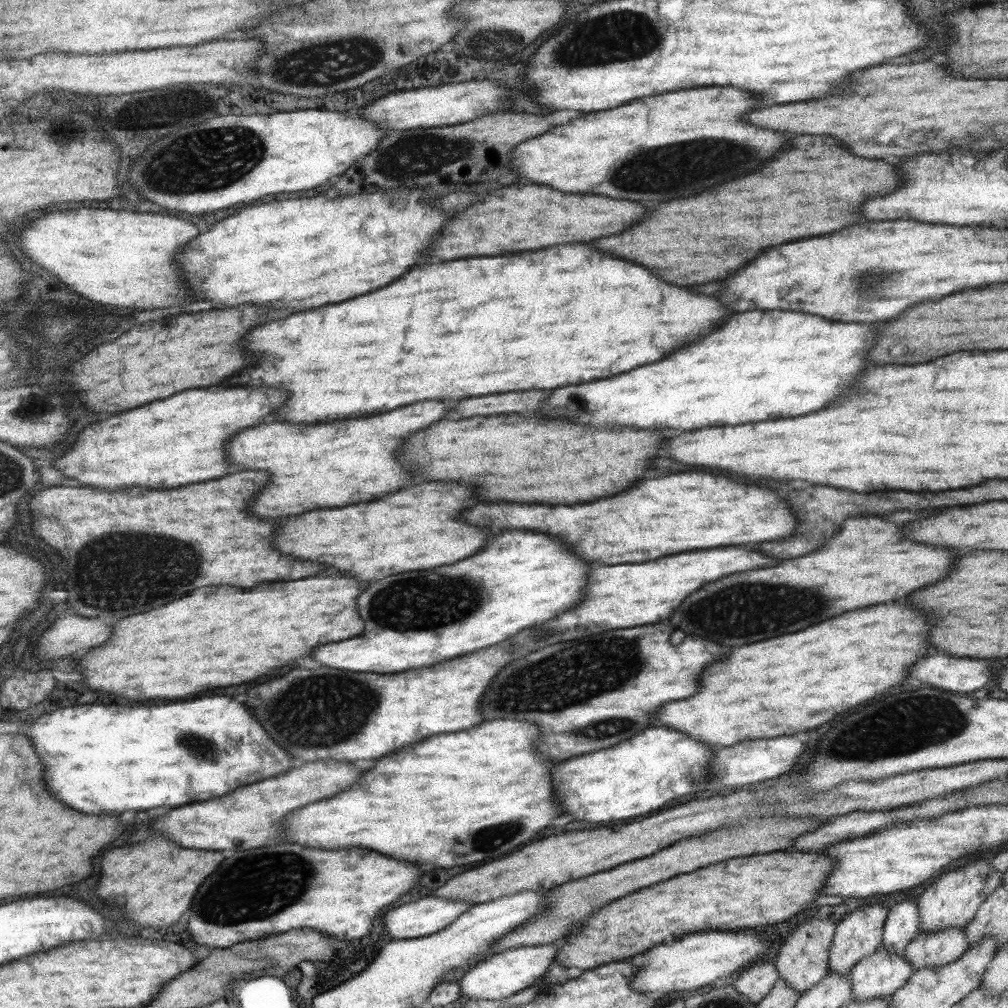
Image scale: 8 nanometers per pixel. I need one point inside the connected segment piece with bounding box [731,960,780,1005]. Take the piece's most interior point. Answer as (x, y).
(758, 979)

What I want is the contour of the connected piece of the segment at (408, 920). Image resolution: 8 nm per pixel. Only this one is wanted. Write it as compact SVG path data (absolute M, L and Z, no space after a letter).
M425 896L387 912L383 916L383 928L395 940L429 936L449 926L471 905L467 901Z

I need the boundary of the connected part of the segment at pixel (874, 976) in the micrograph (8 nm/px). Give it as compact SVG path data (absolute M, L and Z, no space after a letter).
M882 947L850 969L852 1000L867 1002L891 996L908 982L913 966L899 954L889 954Z

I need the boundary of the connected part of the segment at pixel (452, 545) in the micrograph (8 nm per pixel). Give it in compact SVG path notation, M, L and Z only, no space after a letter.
M425 482L425 484L415 484L415 486L409 486L409 488L401 488L401 492L389 494L389 496L385 496L381 500L375 500L375 502L369 502L369 504L355 504L355 506L349 506L349 508L313 510L313 512L305 512L305 516L297 516L297 518L293 518L289 522L283 522L283 528L281 528L281 524L277 528L277 548L281 548L281 552L289 552L291 556L297 556L297 558L303 558L303 560L321 560L323 564L327 564L327 568L335 568L337 572L353 572L353 576L357 576L357 580L361 580L361 584L365 584L365 588L367 588L369 580L379 580L379 578L385 578L385 576L391 576L391 574L407 572L407 570L427 570L427 568L443 566L445 562L453 564L453 562L459 562L459 560L479 552L489 542L491 534L487 534L483 528L467 526L461 520L457 520L459 514L465 508L469 508L473 502L475 502L475 488L459 484L459 482Z

